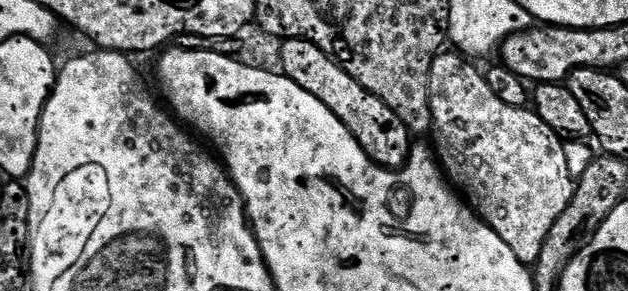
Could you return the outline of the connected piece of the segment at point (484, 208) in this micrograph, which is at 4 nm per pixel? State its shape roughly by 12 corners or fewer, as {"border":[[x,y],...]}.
{"border":[[440,52],[429,99],[450,184],[531,267],[569,207],[564,138]]}

